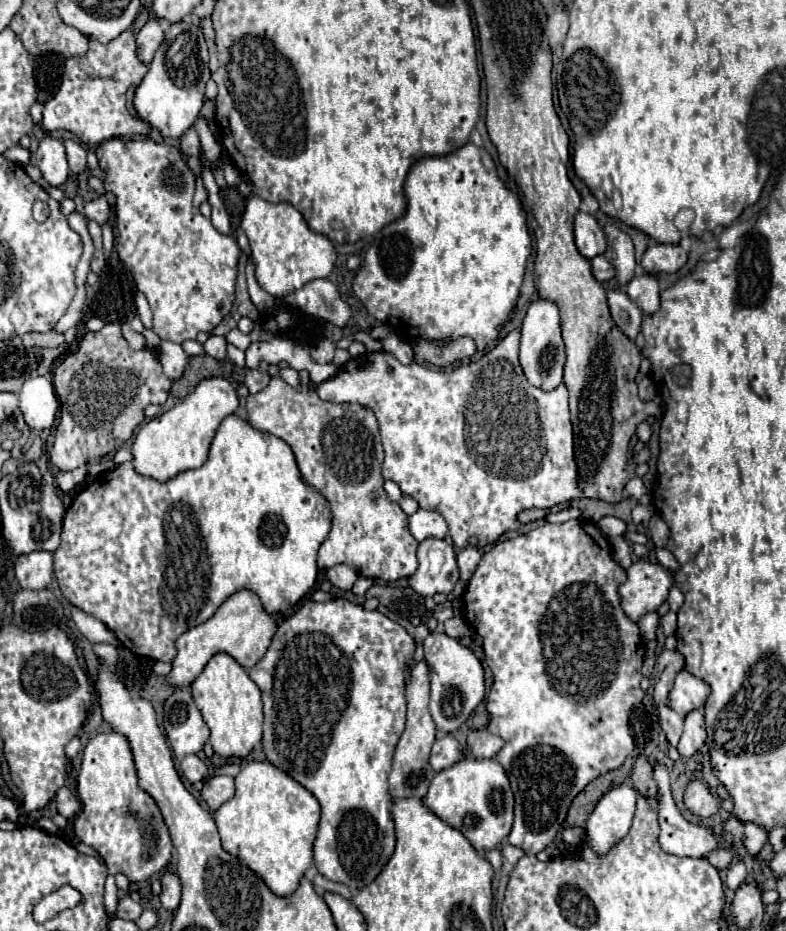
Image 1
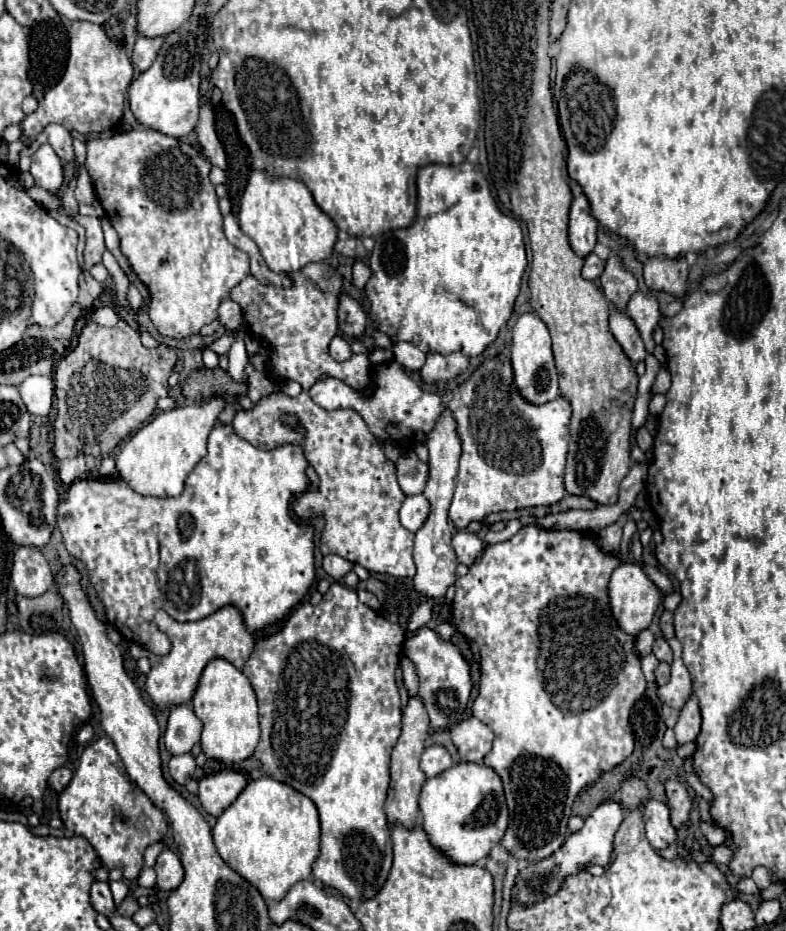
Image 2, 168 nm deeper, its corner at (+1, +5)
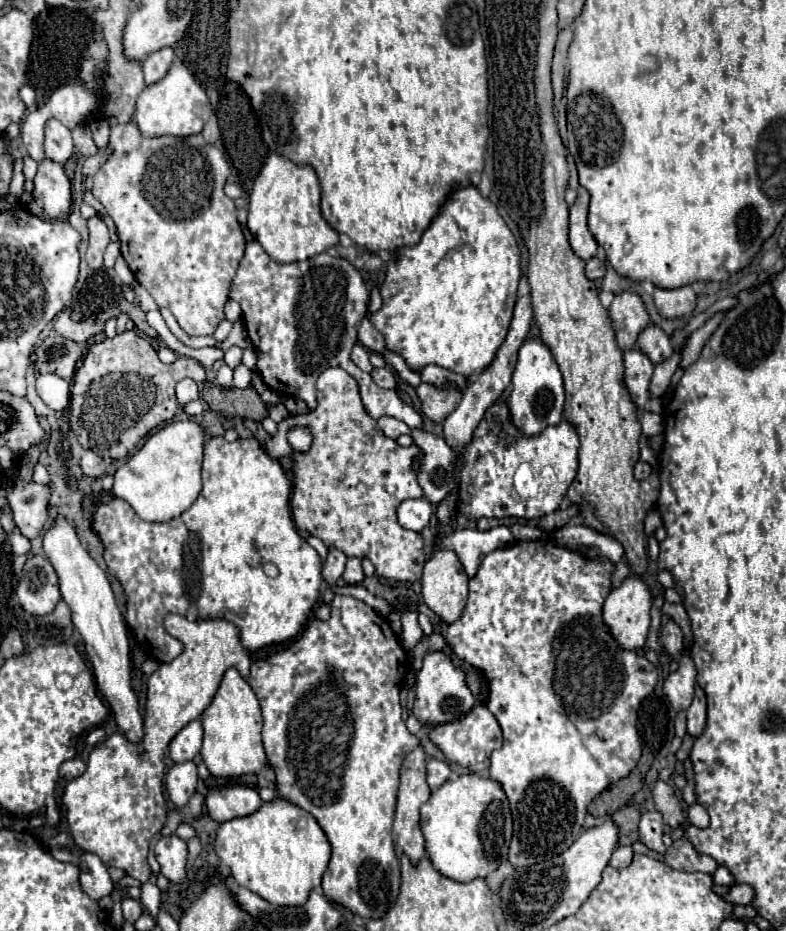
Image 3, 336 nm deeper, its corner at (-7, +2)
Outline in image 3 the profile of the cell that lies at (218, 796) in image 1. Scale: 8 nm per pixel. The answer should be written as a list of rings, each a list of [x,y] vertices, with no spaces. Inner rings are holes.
[[[229,785],[223,789],[215,789],[205,797],[209,815],[219,823],[253,813],[261,803],[263,801],[259,799],[259,793],[247,785]]]

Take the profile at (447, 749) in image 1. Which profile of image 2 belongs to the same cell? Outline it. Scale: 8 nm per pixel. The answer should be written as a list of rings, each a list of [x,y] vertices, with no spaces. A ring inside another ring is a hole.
[[[443,746],[425,748],[425,752],[421,756],[421,770],[427,774],[427,778],[439,776],[441,772],[445,772],[451,766],[453,766],[453,760]]]

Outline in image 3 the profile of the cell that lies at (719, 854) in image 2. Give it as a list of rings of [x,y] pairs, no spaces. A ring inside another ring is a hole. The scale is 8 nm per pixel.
[[[681,837],[677,841],[673,841],[673,845],[667,849],[665,853],[665,863],[673,869],[681,869],[681,871],[701,871],[701,873],[709,873],[713,875],[717,871],[717,861],[713,857],[701,855],[689,839]]]

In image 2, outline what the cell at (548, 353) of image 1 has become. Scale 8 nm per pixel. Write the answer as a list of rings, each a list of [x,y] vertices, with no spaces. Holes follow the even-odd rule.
[[[533,312],[523,314],[517,324],[513,326],[513,346],[511,346],[511,366],[515,376],[515,386],[523,398],[531,404],[545,404],[555,398],[559,398],[559,386],[557,386],[557,370],[555,360],[551,352],[551,336],[547,326],[541,322],[541,318]]]

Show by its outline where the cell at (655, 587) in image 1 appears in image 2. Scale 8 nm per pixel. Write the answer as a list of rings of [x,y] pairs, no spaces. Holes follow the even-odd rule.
[[[631,562],[621,564],[611,574],[607,594],[609,594],[613,618],[619,622],[619,628],[627,630],[627,634],[631,634],[631,636],[637,636],[641,630],[645,630],[651,624],[653,614],[655,614],[655,610],[659,606],[659,600],[661,600],[659,588],[649,580],[649,576],[643,572],[641,566],[631,564]]]

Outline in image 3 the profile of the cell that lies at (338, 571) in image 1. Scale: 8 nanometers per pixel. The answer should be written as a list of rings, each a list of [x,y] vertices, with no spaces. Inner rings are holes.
[[[331,549],[329,555],[327,555],[327,561],[323,563],[323,577],[327,583],[335,583],[343,571],[345,571],[345,563],[347,563],[347,557],[337,551],[337,549]]]

